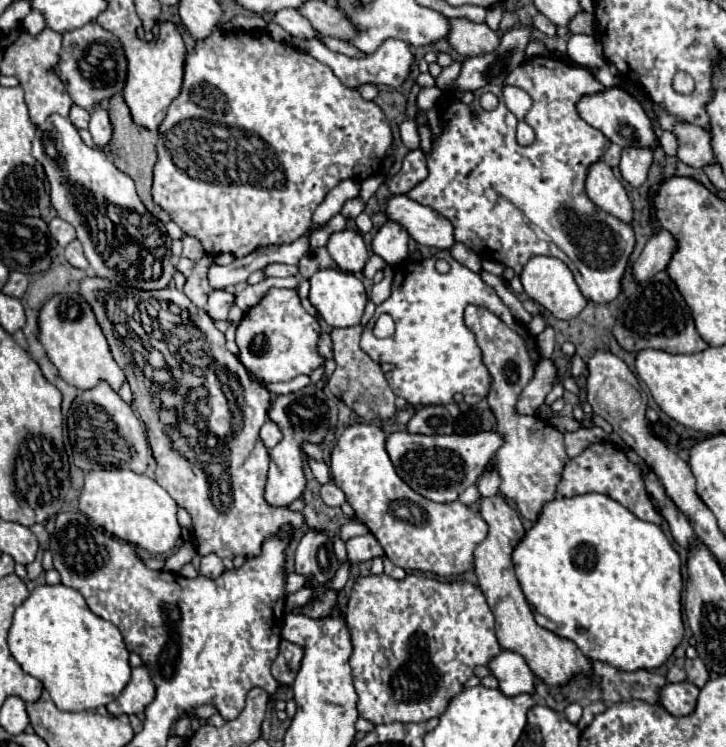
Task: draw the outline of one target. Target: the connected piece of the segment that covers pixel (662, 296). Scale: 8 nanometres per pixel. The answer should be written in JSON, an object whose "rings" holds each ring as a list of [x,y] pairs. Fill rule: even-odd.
{"rings":[[[656,273],[646,283],[640,283],[628,297],[626,309],[618,311],[614,337],[626,351],[640,351],[646,347],[664,349],[670,353],[698,353],[708,349],[708,343],[698,335],[690,307],[682,299],[674,281],[664,273]]]}

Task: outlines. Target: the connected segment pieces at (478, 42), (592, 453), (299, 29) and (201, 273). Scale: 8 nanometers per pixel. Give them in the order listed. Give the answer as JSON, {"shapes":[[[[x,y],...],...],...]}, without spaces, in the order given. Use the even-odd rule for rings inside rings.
{"shapes":[[[[464,17],[448,19],[450,31],[446,35],[448,43],[464,57],[474,57],[498,47],[498,33],[486,23],[472,23]]],[[[606,441],[592,443],[578,457],[572,457],[564,467],[562,479],[558,483],[560,495],[572,497],[578,493],[592,493],[592,491],[604,493],[604,495],[616,499],[618,503],[622,503],[626,509],[630,509],[642,521],[650,521],[656,525],[662,523],[662,515],[656,511],[656,507],[652,505],[652,501],[644,489],[644,479],[642,479],[640,467],[634,465],[626,457],[626,453],[616,449],[612,443],[606,443]]],[[[280,9],[272,15],[272,21],[278,23],[282,29],[286,29],[290,35],[310,39],[314,37],[314,29],[308,19],[304,19],[296,9]]],[[[210,255],[200,259],[196,263],[196,267],[192,269],[192,275],[186,279],[184,293],[196,307],[206,307],[206,299],[210,293],[210,285],[206,283],[206,263],[212,263],[212,261],[214,261],[214,257],[210,257]]]]}

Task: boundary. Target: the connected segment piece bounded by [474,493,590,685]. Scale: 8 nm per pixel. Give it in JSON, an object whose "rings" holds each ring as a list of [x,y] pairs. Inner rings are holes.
{"rings":[[[500,493],[494,497],[480,497],[478,513],[488,523],[488,535],[474,549],[474,571],[478,577],[478,587],[482,589],[492,613],[496,615],[496,637],[500,647],[520,653],[526,659],[528,667],[546,685],[562,685],[576,673],[590,673],[590,661],[582,655],[582,651],[572,641],[540,627],[534,621],[532,609],[524,599],[510,559],[514,543],[518,543],[518,539],[522,539],[524,535],[520,515],[506,503]]]}

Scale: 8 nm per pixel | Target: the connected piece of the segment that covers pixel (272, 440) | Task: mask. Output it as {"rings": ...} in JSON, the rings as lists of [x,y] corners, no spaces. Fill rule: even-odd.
{"rings":[[[266,421],[266,423],[262,425],[262,429],[260,429],[260,439],[262,439],[262,443],[264,443],[268,449],[272,449],[272,447],[278,443],[278,439],[282,439],[282,433],[278,431],[278,427],[276,427],[274,423]]]}

